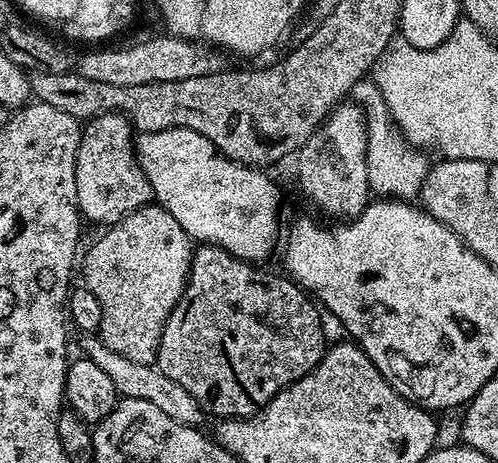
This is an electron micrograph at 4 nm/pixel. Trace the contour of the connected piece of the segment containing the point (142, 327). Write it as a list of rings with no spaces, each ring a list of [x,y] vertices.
[[[152,202],[130,213],[129,216],[123,216],[105,232],[108,233],[82,256],[83,283],[92,291],[94,298],[98,298],[98,306],[102,306],[98,338],[110,350],[114,350],[114,354],[122,354],[122,358],[130,362],[152,364],[156,359],[162,330],[170,314],[180,303],[184,288],[188,284],[188,274],[192,271],[193,241],[166,209]]]

